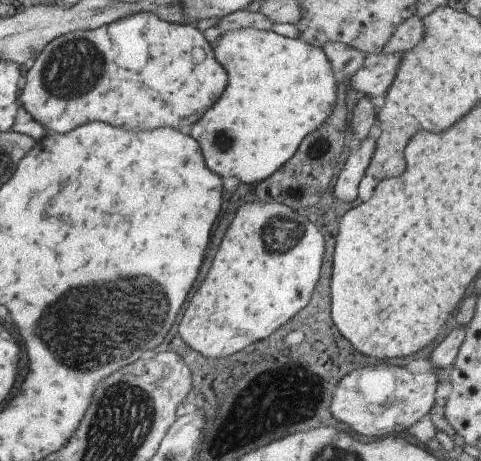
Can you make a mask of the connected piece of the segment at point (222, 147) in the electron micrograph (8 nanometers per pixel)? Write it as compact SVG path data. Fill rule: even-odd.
M270 30L227 31L218 36L213 54L215 60L229 70L229 94L225 88L221 98L189 128L187 134L199 144L203 162L213 174L233 177L245 184L257 184L283 166L293 156L303 137L327 120L334 106L339 78L332 73L322 47L311 46L297 38L286 38Z

